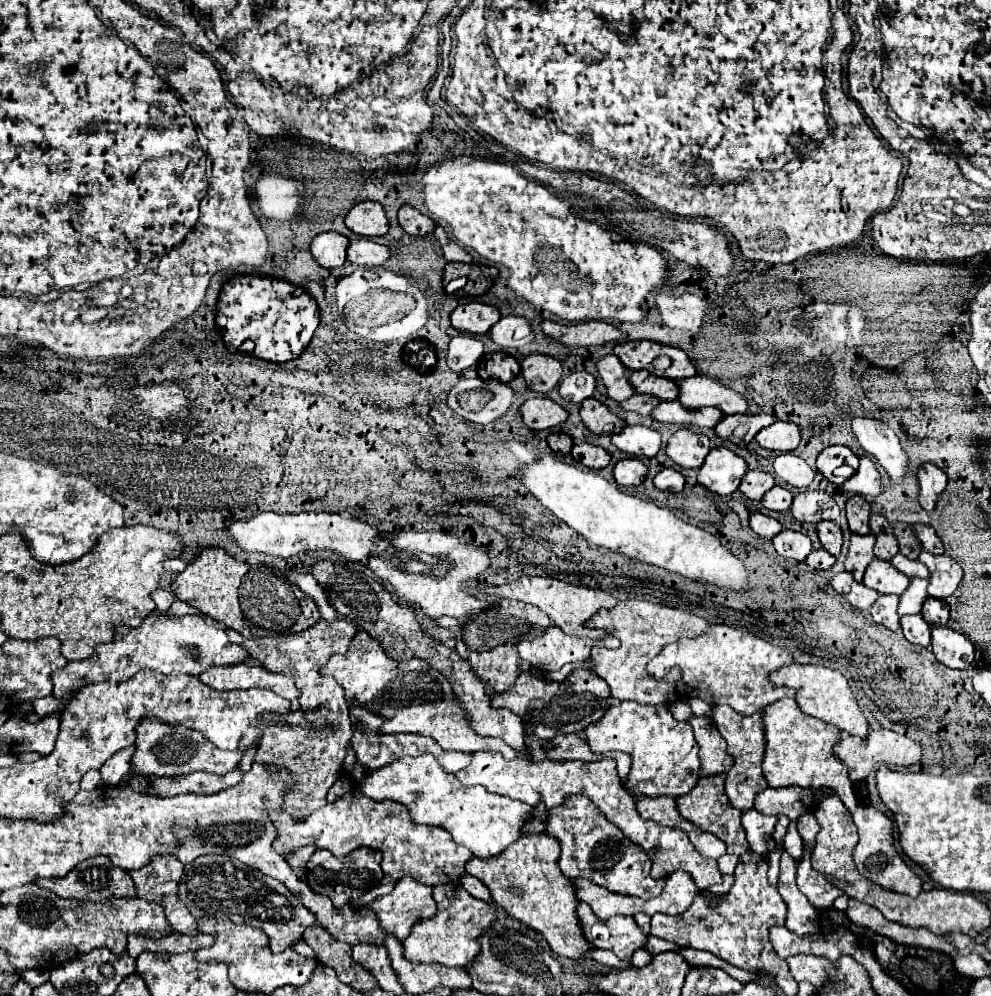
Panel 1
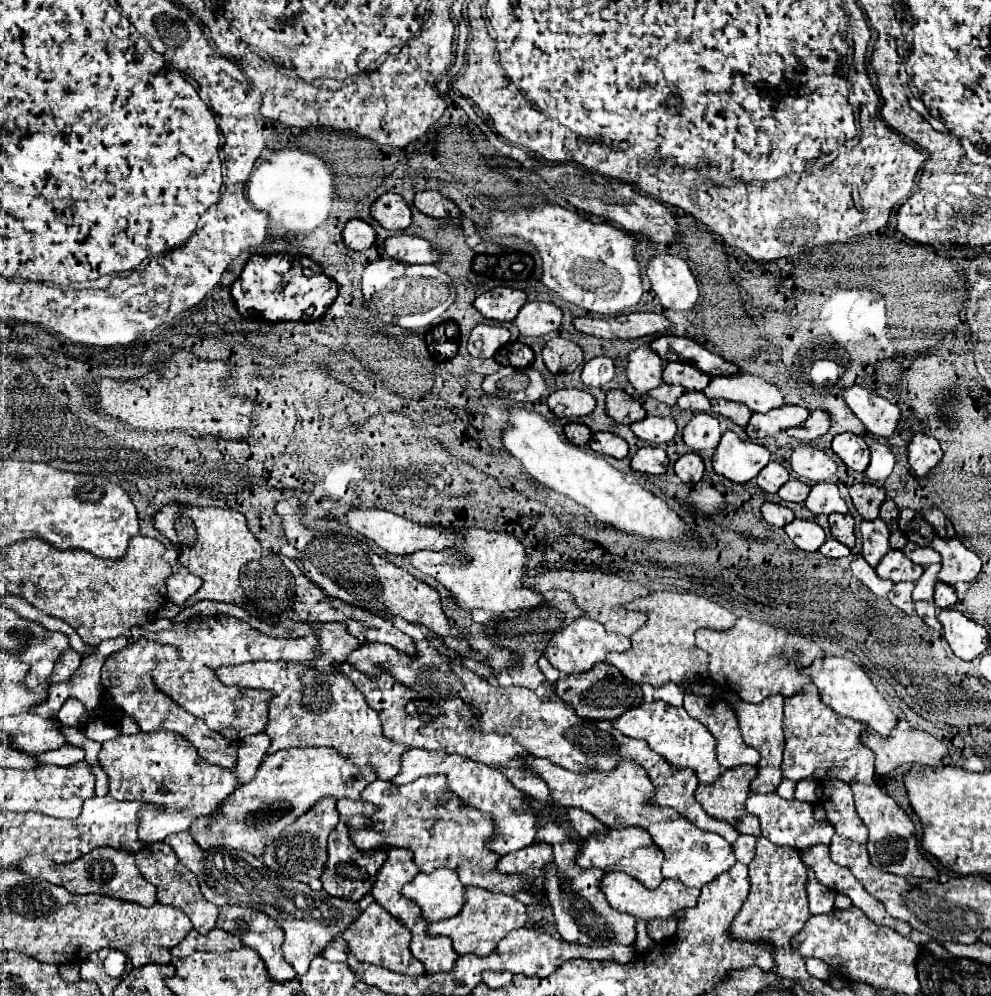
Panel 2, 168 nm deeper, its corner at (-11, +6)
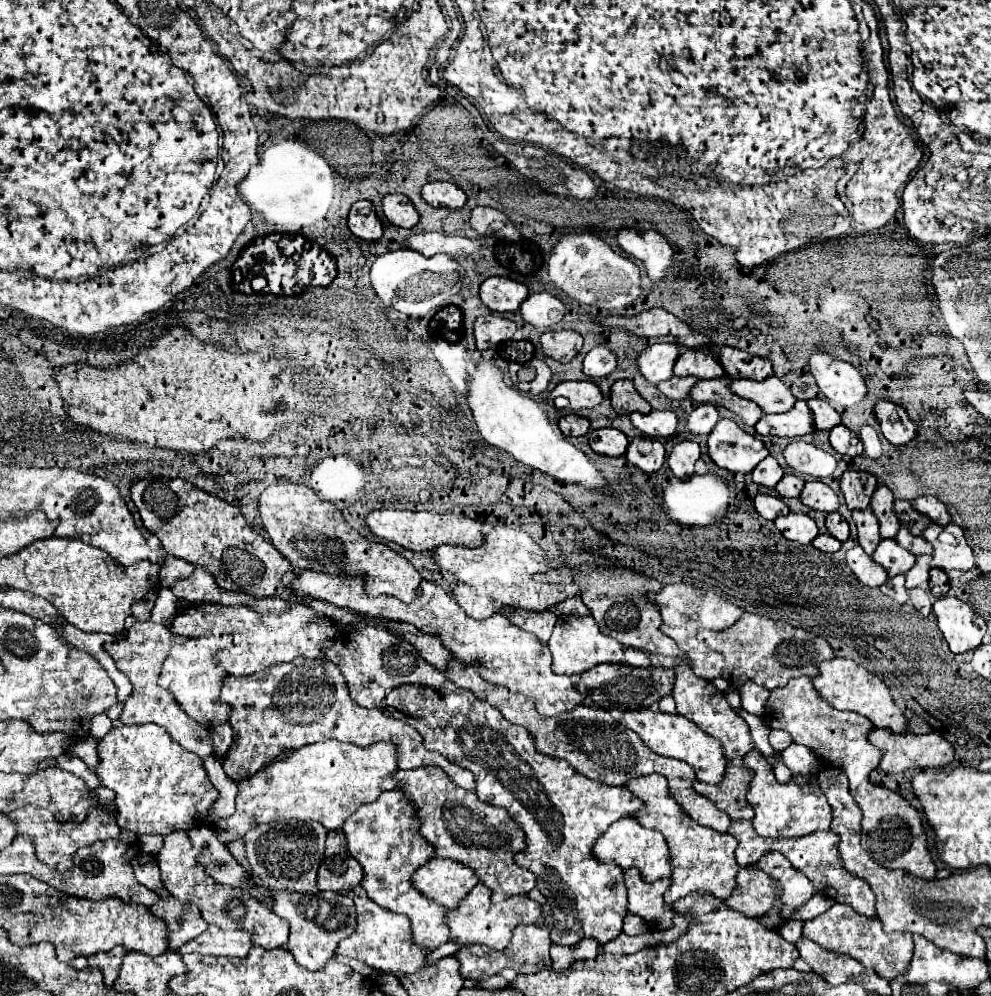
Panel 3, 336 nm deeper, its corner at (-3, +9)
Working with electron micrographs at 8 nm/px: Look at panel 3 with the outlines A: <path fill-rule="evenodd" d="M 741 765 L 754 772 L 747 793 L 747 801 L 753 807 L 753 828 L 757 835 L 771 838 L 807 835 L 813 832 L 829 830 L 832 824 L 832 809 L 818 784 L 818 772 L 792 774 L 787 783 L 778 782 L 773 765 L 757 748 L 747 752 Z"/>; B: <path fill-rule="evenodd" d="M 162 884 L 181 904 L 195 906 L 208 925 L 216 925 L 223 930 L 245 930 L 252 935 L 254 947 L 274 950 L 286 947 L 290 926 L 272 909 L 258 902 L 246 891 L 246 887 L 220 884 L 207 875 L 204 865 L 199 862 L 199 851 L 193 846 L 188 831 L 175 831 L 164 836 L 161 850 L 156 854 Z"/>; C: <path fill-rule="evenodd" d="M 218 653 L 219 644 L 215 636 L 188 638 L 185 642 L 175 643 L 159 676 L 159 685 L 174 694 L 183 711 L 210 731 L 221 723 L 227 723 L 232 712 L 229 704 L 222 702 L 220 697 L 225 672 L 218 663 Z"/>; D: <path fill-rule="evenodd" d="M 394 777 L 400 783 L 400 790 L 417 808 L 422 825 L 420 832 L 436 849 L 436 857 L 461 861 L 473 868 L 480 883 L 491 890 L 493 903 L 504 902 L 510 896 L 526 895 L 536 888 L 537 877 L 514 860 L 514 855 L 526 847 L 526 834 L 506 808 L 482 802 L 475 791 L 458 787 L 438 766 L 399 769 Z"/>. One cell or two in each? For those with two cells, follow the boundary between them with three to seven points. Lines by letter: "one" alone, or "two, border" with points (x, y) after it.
A: one
B: one
C: one
D: one

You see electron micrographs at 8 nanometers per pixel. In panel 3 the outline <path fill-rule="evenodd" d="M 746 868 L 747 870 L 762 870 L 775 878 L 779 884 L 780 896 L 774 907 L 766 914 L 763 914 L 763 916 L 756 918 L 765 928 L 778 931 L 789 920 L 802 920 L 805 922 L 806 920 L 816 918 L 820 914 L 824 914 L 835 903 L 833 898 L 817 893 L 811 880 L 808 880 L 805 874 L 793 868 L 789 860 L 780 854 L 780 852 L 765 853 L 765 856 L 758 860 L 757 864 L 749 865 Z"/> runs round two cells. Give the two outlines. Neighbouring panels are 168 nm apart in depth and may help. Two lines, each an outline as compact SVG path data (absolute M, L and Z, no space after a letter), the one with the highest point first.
M780 852L765 853L755 865L749 865L747 870L762 870L777 880L780 896L774 907L763 916L756 918L765 928L778 931L790 920L793 911L804 907L817 890L805 874L793 868L789 860Z
M816 893L804 907L800 907L797 911L793 911L790 920L802 920L805 922L806 920L816 918L816 916L824 914L833 903L835 903L833 898L828 898L828 896Z

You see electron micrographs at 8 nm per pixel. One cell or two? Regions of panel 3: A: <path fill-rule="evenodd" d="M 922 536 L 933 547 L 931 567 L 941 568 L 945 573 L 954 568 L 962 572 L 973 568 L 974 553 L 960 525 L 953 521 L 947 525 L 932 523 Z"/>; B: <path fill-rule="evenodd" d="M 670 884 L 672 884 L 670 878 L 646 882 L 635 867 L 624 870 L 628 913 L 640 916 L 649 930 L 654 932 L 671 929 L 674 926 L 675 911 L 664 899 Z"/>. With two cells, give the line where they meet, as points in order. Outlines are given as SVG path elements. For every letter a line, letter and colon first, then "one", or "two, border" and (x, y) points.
A: one
B: one

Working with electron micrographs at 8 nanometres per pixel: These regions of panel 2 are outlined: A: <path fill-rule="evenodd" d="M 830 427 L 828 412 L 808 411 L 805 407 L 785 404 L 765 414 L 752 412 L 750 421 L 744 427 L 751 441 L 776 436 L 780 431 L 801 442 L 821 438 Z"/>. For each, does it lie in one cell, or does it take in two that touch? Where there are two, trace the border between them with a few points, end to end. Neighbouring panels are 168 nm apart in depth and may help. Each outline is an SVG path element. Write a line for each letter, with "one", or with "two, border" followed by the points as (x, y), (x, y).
A: two, border (810, 412), (799, 425), (791, 426), (785, 430)

